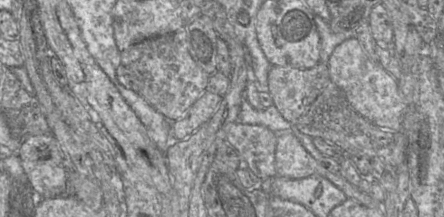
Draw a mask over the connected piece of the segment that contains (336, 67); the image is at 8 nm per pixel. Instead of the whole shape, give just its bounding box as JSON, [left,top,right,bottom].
[328,37,406,131]

